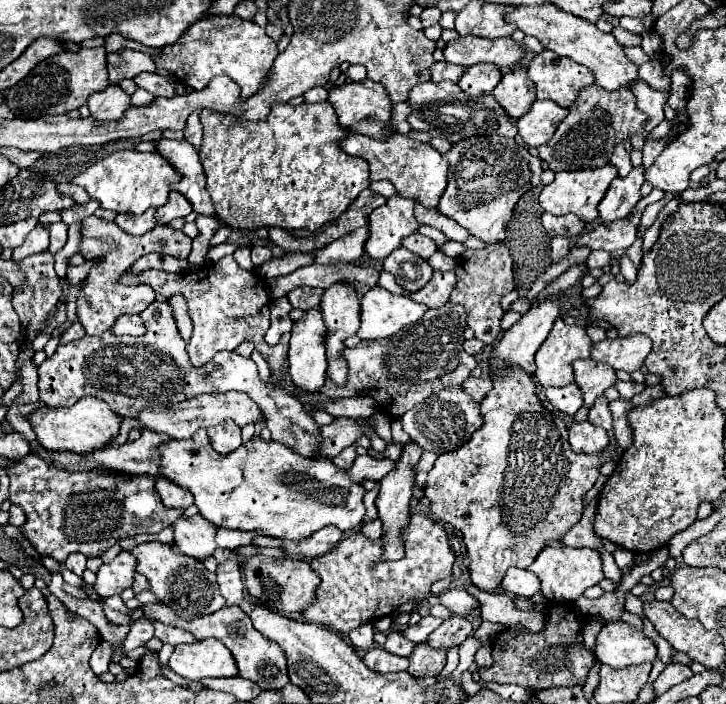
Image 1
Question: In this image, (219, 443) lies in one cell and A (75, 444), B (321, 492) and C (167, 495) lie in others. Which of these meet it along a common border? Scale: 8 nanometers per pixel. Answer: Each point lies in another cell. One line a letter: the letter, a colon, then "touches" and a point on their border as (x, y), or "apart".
A: apart
B: touches (214, 449)
C: apart

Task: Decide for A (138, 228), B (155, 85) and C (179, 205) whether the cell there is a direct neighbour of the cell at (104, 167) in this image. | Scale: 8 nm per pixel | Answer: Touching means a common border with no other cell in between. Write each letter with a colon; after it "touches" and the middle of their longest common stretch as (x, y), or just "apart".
A: touches (135, 213)
B: apart
C: touches (166, 201)

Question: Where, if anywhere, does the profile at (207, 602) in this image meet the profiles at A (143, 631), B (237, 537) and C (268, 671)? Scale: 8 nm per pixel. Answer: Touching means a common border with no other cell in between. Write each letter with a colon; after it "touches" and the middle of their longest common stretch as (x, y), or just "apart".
A: apart
B: apart
C: touches (187, 620)

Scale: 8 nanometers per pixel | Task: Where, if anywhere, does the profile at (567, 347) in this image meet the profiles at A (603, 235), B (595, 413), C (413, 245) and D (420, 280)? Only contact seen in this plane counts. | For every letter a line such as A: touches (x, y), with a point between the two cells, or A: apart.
A: apart
B: apart
C: apart
D: apart

